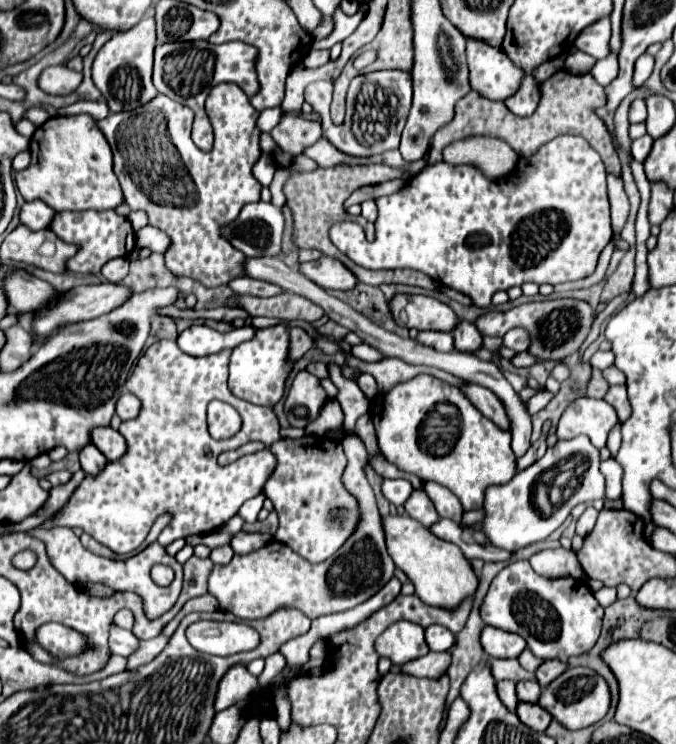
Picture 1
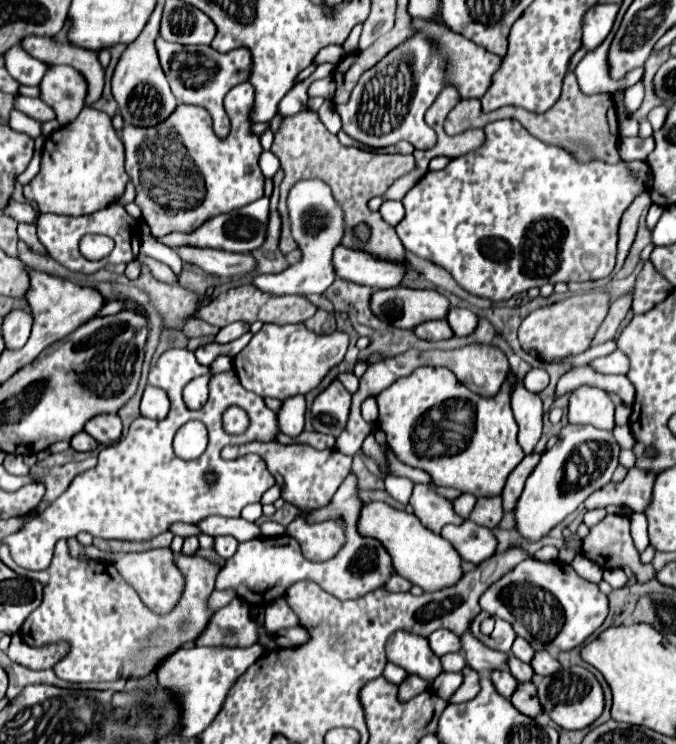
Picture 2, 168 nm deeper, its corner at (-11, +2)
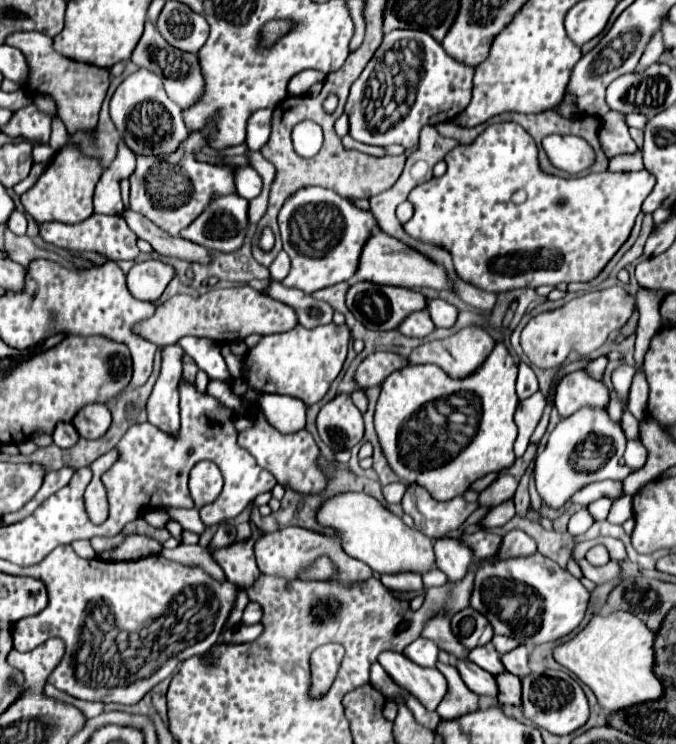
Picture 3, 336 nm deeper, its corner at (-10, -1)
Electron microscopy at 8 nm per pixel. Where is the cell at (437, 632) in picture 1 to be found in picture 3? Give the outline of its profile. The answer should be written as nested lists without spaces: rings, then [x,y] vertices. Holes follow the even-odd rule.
[[[415,639],[411,645],[407,645],[403,649],[403,655],[407,655],[407,659],[411,659],[413,663],[421,665],[421,667],[435,667],[437,663],[437,653],[439,647],[435,647],[435,643],[431,643],[429,639]]]

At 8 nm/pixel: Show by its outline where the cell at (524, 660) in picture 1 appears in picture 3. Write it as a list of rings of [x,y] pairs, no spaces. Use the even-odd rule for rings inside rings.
[[[495,635],[495,639],[491,639],[491,643],[495,645],[497,653],[511,651],[511,649],[515,649],[515,645],[519,645],[519,643],[515,643],[515,639],[511,639],[511,637],[501,637],[501,635]]]

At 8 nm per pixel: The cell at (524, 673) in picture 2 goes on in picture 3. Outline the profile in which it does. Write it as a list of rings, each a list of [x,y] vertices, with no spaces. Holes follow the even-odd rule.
[[[491,643],[479,645],[479,647],[471,649],[469,655],[467,655],[467,659],[469,659],[469,661],[475,661],[481,669],[485,669],[485,671],[489,671],[489,673],[493,673],[493,675],[505,671],[503,665],[501,665],[499,653],[495,651],[495,647],[491,647]]]

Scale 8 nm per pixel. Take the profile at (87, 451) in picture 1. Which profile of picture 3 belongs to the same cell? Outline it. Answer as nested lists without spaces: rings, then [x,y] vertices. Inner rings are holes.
[[[57,423],[55,425],[55,431],[53,431],[53,441],[55,445],[59,445],[61,449],[67,449],[67,447],[73,447],[77,443],[79,435],[75,431],[75,427],[71,423]]]

